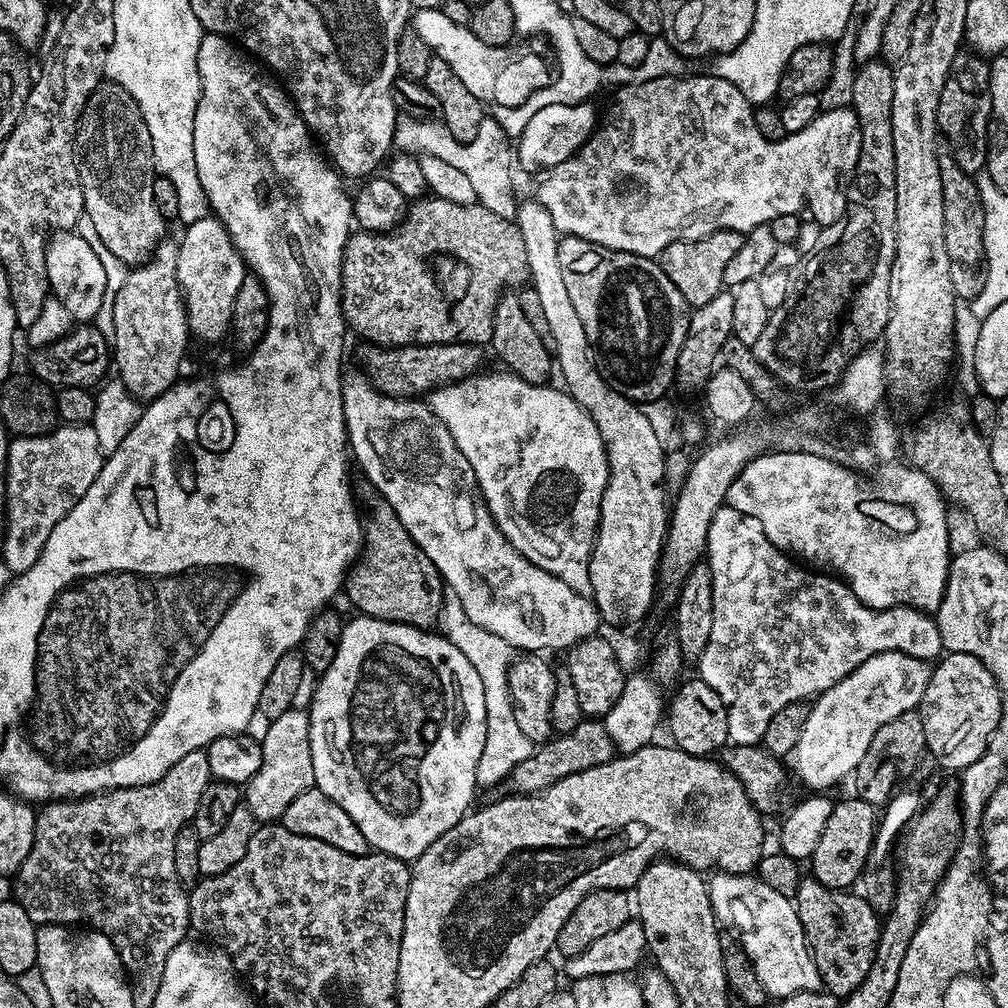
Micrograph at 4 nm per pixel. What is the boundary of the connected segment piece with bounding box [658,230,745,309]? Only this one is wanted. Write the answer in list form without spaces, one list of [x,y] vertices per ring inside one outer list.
[[[720,230],[697,240],[670,242],[670,246],[666,246],[660,251],[658,263],[666,274],[666,278],[670,278],[670,282],[674,282],[674,286],[678,286],[678,294],[682,294],[685,302],[695,309],[710,302],[710,298],[717,296],[725,287],[726,266],[734,259],[734,254],[738,254],[738,250],[742,250],[744,237],[743,232]]]

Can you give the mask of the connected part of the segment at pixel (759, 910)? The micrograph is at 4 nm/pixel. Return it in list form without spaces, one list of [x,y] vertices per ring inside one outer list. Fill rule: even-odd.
[[[717,871],[713,876],[716,877],[709,879],[707,886],[716,919],[721,925],[733,924],[740,931],[739,943],[743,944],[754,966],[754,974],[758,974],[758,982],[762,982],[769,997],[821,991],[820,975],[808,951],[795,903],[770,890],[770,886],[755,874],[735,876],[733,872]]]

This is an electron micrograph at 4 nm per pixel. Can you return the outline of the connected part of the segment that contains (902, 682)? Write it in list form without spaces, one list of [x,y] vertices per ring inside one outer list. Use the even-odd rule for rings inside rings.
[[[876,652],[870,658],[866,658],[866,662],[849,672],[846,678],[842,678],[842,682],[830,686],[830,690],[815,697],[790,757],[797,778],[806,787],[812,788],[808,790],[828,790],[824,788],[834,787],[839,780],[844,780],[847,776],[849,779],[862,762],[866,750],[870,750],[874,734],[878,734],[878,730],[882,730],[886,722],[894,722],[898,714],[919,709],[920,699],[926,694],[926,686],[931,677],[932,668],[929,661],[919,660],[905,652]]]

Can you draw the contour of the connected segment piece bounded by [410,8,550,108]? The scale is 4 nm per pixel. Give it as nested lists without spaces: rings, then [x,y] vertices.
[[[443,8],[413,11],[410,28],[418,34],[418,38],[422,38],[422,42],[426,42],[429,52],[448,63],[454,74],[462,78],[462,86],[466,86],[466,90],[470,90],[470,94],[477,96],[481,102],[496,104],[500,108],[512,108],[529,100],[533,92],[549,87],[548,64],[538,53],[520,52],[517,56],[511,56],[507,47],[490,46],[475,36],[471,27],[450,22]]]

